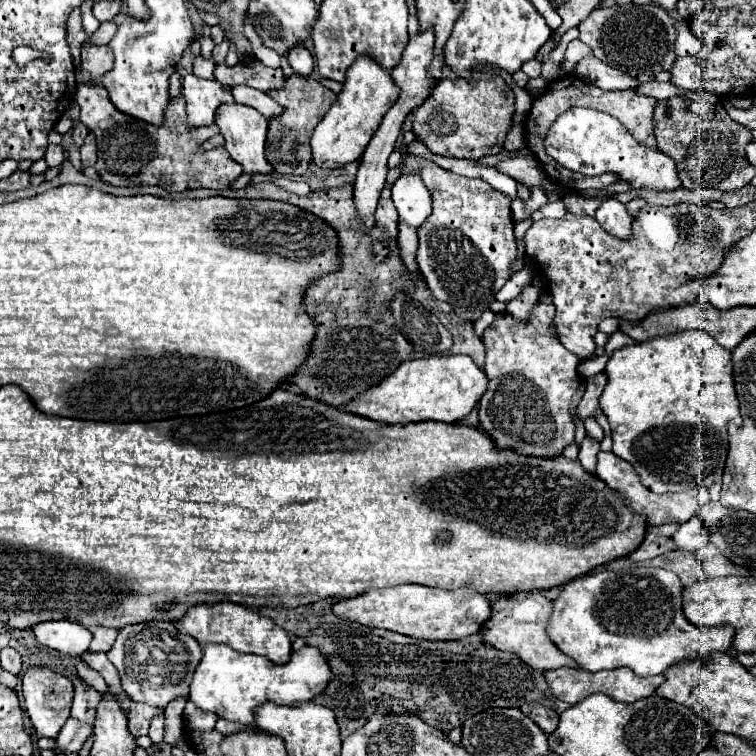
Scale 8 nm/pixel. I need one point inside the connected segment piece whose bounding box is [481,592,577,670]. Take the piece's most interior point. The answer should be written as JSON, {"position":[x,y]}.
{"position":[517,623]}

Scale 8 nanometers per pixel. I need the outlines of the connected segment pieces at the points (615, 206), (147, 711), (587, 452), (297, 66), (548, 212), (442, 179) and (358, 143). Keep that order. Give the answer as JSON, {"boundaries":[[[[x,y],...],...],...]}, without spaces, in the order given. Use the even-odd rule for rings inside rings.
{"boundaries":[[[[615,198],[603,200],[603,204],[599,206],[599,210],[595,214],[595,220],[611,236],[621,238],[621,240],[629,240],[633,216],[629,216],[625,204],[621,204],[619,200],[615,200]]],[[[133,702],[128,714],[128,728],[134,736],[145,736],[149,732],[149,722],[153,716],[163,714],[161,708],[149,706],[149,704],[137,704]]],[[[585,436],[585,440],[581,442],[581,450],[579,450],[579,462],[587,472],[595,472],[597,452],[599,452],[599,442],[591,436]]],[[[299,44],[297,48],[293,48],[287,54],[287,58],[289,58],[291,68],[297,74],[301,74],[301,76],[309,76],[311,74],[311,70],[313,70],[313,56],[311,56],[311,52],[303,44]]],[[[559,200],[559,202],[547,202],[547,204],[543,204],[541,208],[541,214],[545,216],[545,218],[561,218],[561,216],[565,216],[565,204]]],[[[409,154],[403,172],[417,172],[421,174],[427,190],[431,192],[433,212],[417,230],[419,248],[417,248],[417,264],[421,274],[425,272],[425,280],[429,290],[437,300],[449,302],[457,316],[463,320],[475,322],[495,300],[497,290],[509,278],[509,264],[517,256],[517,246],[513,238],[513,218],[511,218],[511,200],[503,192],[497,192],[491,184],[485,184],[481,178],[465,178],[453,172],[439,168],[431,160],[423,160],[419,156]]],[[[357,58],[355,64],[347,70],[347,80],[343,84],[341,94],[337,96],[335,104],[329,108],[325,118],[319,122],[311,136],[311,148],[313,148],[313,162],[319,168],[341,168],[345,164],[351,164],[359,160],[373,136],[373,132],[379,128],[385,112],[395,104],[399,96],[399,88],[391,80],[389,72],[373,60],[373,58]]]]}

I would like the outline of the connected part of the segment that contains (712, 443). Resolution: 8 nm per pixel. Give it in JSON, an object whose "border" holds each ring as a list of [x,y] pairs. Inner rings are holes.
{"border":[[[703,330],[677,332],[615,350],[605,372],[609,382],[601,396],[601,410],[613,430],[613,452],[635,468],[645,488],[655,494],[667,494],[695,488],[707,480],[721,480],[729,446],[727,424],[733,418],[739,418],[739,400],[735,394],[729,350]],[[621,424],[627,426],[627,430],[617,434],[617,426]]]}

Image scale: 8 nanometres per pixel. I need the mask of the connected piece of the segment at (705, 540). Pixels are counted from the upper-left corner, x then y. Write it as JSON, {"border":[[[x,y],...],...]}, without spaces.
{"border":[[[697,514],[697,516],[693,516],[689,522],[685,522],[685,524],[679,526],[679,530],[675,532],[673,540],[675,540],[675,546],[677,546],[679,550],[697,554],[705,544],[709,544],[709,532],[707,532],[707,528],[703,526],[701,516]]]}

